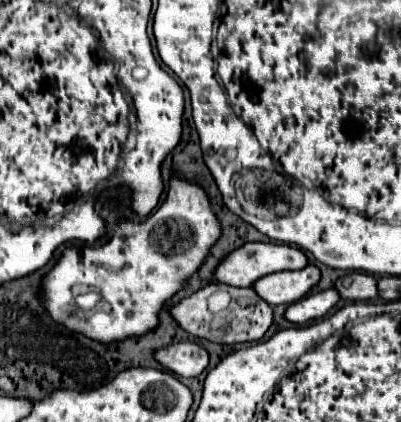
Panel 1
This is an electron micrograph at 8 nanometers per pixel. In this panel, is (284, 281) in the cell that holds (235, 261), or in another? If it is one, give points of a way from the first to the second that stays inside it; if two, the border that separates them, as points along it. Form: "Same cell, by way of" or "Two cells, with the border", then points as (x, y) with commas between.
Two cells, with the border (253, 287), (253, 284), (259, 278), (265, 277), (267, 274), (300, 270), (309, 265)

